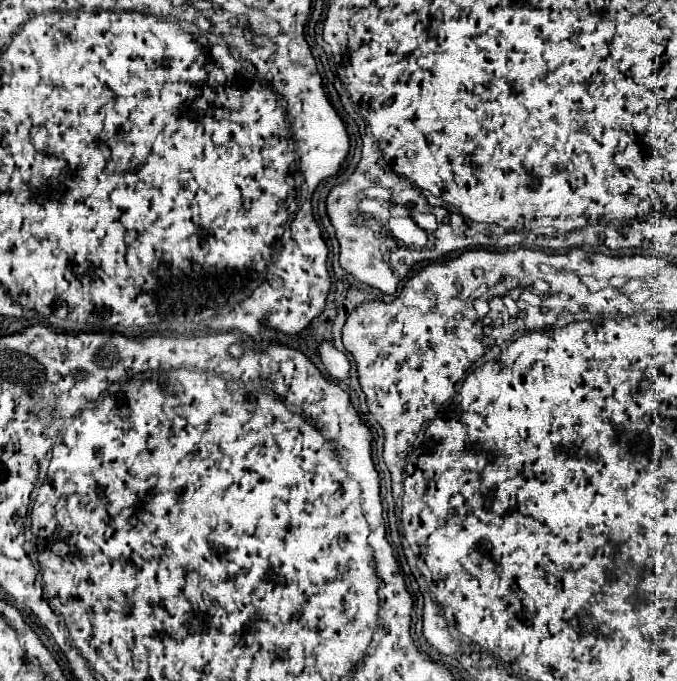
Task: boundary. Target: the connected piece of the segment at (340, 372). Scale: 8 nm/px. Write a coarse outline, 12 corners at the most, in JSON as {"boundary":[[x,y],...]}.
{"boundary":[[330,343],[320,345],[326,371],[338,381],[348,379],[350,363]]}

